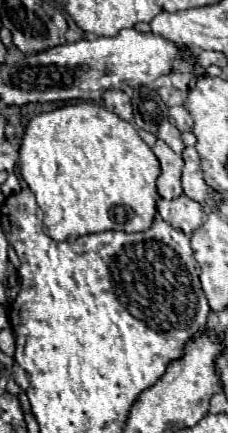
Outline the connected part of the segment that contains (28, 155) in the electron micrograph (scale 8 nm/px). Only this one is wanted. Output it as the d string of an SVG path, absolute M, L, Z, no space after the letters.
M84 101L36 115L24 129L18 167L22 179L36 195L38 207L44 211L44 233L54 241L68 241L102 231L138 233L146 231L154 221L160 163L130 121L120 119L98 103Z

